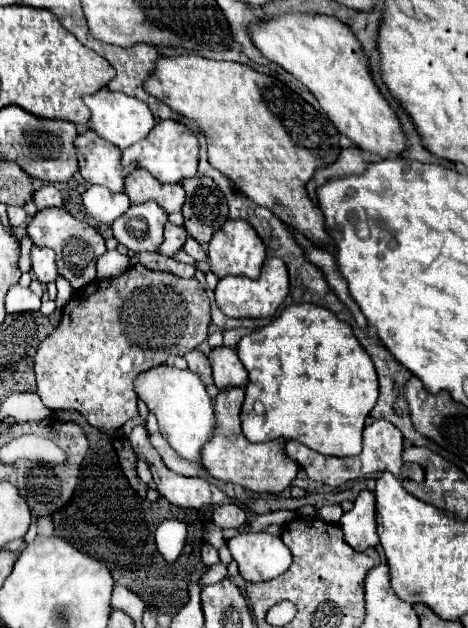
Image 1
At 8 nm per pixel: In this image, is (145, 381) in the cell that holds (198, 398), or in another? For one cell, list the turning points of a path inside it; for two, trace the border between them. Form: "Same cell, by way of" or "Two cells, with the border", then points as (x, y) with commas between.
Same cell, by way of (169, 399)

